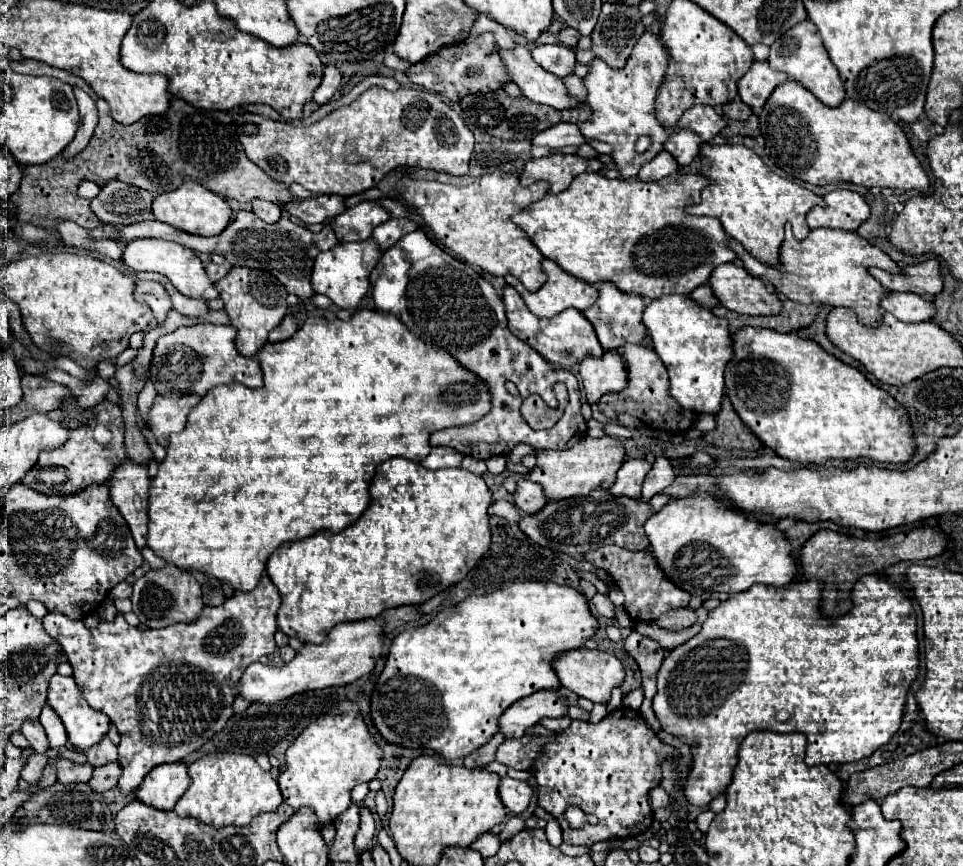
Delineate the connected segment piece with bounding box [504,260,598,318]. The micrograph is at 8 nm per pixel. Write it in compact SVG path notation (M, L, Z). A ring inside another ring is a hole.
M544 260L544 262L542 262L542 270L544 270L544 274L546 274L548 278L546 278L546 282L542 284L542 288L536 290L536 292L526 292L524 286L522 286L514 276L510 276L510 274L504 278L508 286L516 288L516 292L522 296L522 300L526 302L528 310L530 310L534 316L538 316L538 318L552 318L552 316L564 312L566 308L576 308L576 310L582 312L582 310L590 308L590 306L596 302L596 298L598 298L596 286L590 286L590 284L586 284L586 282L582 282L582 280L578 280L578 278L566 274L556 262Z

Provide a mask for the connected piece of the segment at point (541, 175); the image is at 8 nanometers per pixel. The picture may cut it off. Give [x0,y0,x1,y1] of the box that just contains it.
[520,154,602,194]

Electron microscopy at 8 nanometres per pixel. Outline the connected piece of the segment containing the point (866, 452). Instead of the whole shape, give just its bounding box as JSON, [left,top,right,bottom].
[726,328,914,464]

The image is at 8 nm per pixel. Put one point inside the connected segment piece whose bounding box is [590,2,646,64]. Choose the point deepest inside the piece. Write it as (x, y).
(618, 26)

